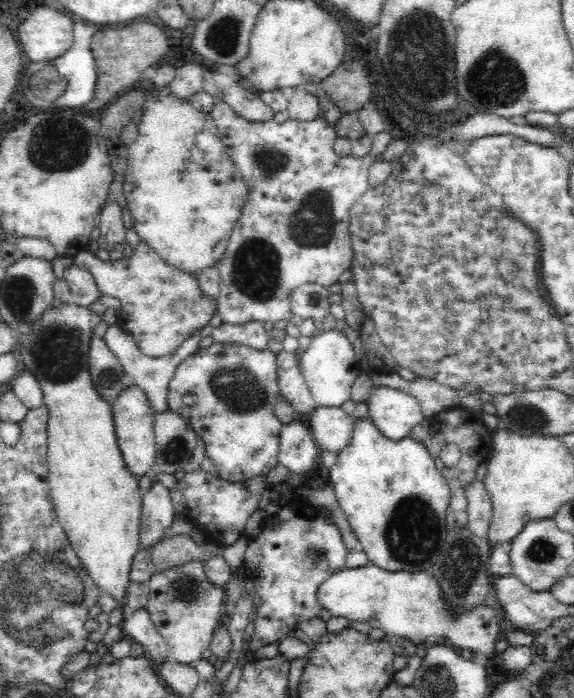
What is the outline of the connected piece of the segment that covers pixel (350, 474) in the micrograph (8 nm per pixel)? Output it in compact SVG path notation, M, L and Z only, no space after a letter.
M356 418L350 445L344 448L329 470L329 480L339 502L339 510L345 512L347 520L358 537L369 562L389 570L420 572L430 571L438 556L446 550L446 512L451 499L449 484L438 471L434 459L424 443L412 440L389 440L376 428L372 419Z

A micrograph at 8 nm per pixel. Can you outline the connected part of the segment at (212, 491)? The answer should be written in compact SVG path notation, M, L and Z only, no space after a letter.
M198 469L187 472L177 482L176 488L186 499L186 516L201 524L209 536L230 545L243 535L246 520L258 508L258 500L261 495L267 492L271 486L272 484L268 483L267 475L230 482L222 481L220 477Z

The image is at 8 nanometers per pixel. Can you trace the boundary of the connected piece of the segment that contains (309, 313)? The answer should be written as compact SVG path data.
M304 283L290 293L290 309L302 319L322 321L330 315L330 308L337 298L328 292L328 287L318 283Z

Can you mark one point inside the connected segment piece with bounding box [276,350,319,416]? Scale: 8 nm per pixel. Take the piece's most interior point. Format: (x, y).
(292, 385)

